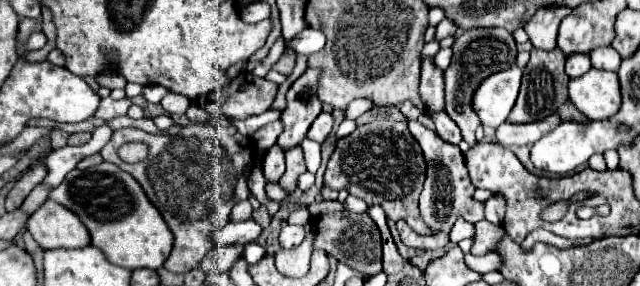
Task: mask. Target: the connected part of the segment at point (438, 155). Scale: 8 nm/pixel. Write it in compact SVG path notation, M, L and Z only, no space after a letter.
M408 122L408 130L418 140L418 144L420 144L420 148L424 152L426 164L428 164L424 190L420 194L420 212L422 212L422 218L426 220L426 224L432 226L434 230L438 230L440 234L436 234L436 236L420 236L418 232L414 232L402 220L398 220L396 226L398 226L400 238L402 238L402 242L406 246L420 248L420 250L438 250L438 248L444 248L448 244L448 232L454 226L456 218L461 216L466 222L474 224L474 222L478 222L478 220L484 218L484 204L476 202L472 198L472 194L474 194L476 188L468 180L468 170L464 166L464 156L462 156L462 152L460 152L458 146L452 146L452 144L444 142L434 130L426 128L420 122Z

